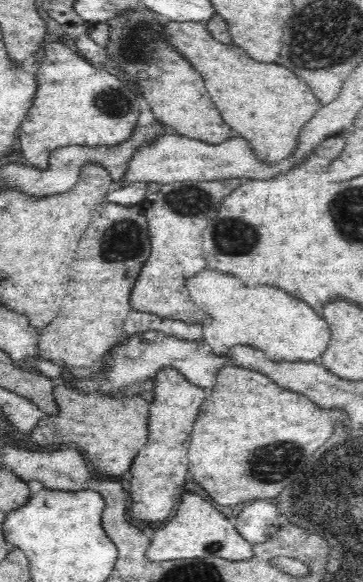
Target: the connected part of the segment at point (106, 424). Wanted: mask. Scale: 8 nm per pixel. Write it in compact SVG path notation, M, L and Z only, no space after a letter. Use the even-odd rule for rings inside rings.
M57 383L54 387L54 399L58 404L58 413L42 417L37 427L28 433L28 438L38 445L52 448L58 444L76 443L86 459L100 473L122 475L130 469L134 457L146 445L148 437L148 417L150 402L139 395L108 396L102 392L82 392L68 385Z

